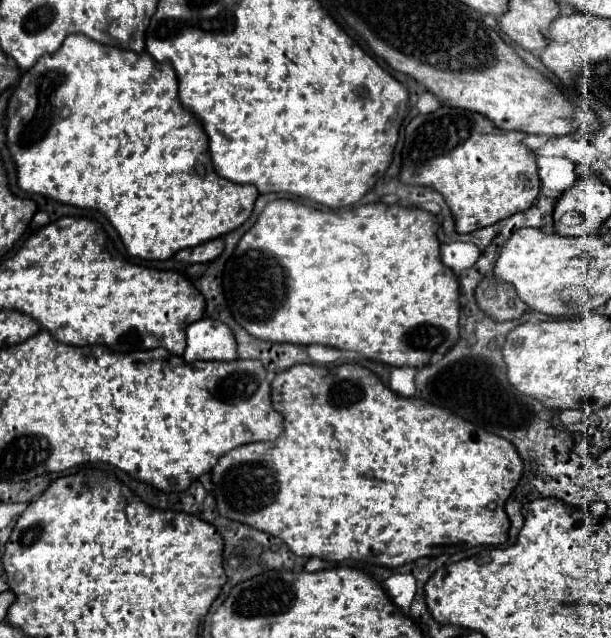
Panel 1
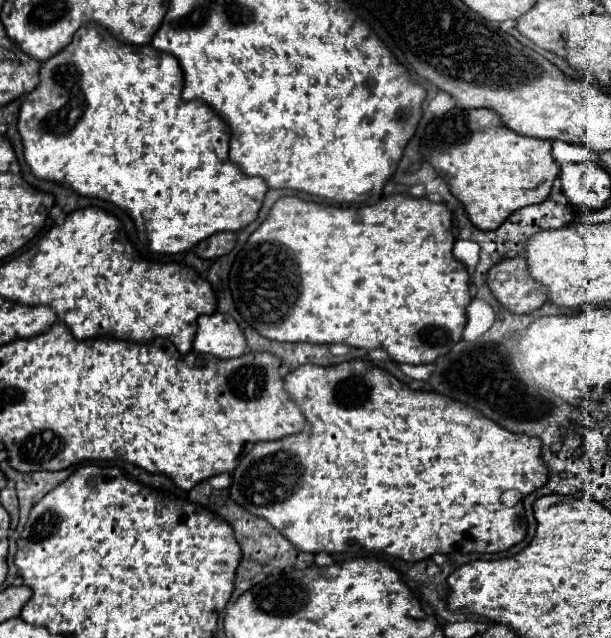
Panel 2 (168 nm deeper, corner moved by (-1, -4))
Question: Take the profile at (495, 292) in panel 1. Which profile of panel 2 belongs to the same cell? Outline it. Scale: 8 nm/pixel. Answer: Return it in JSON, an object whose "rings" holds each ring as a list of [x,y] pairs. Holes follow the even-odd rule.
{"rings":[[[524,256],[506,258],[492,266],[486,284],[494,298],[512,314],[530,314],[546,302],[546,290],[528,276]]]}

